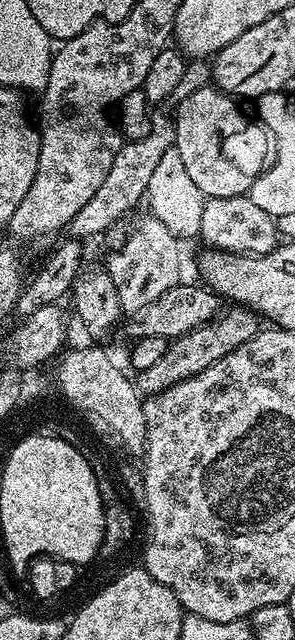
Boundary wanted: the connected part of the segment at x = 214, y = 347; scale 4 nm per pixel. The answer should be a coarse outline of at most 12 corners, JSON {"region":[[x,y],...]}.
{"region":[[237,304],[139,370],[151,395],[206,371],[262,328]]}

